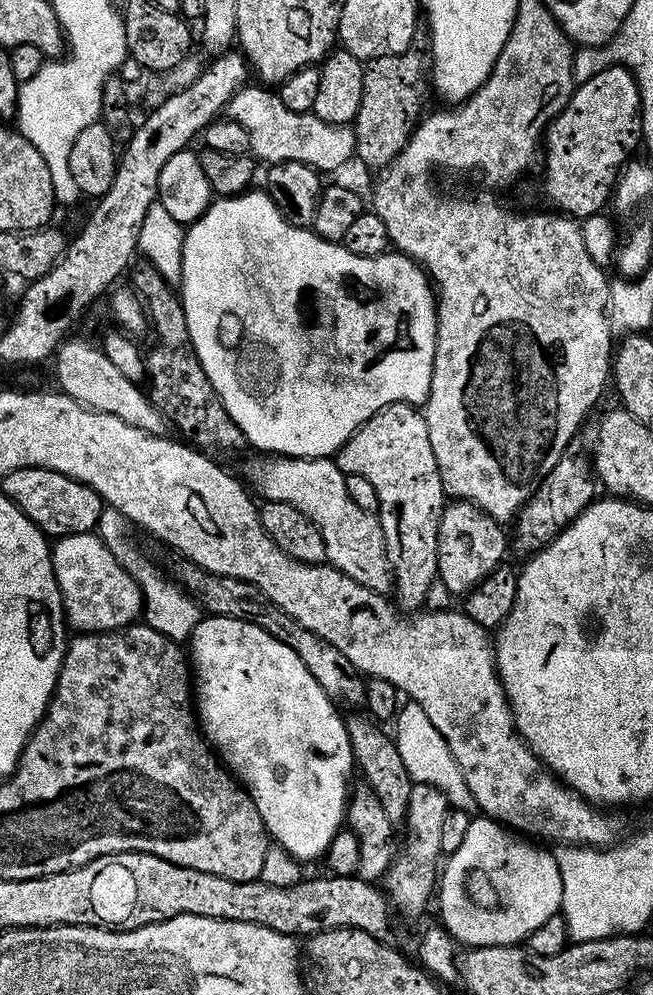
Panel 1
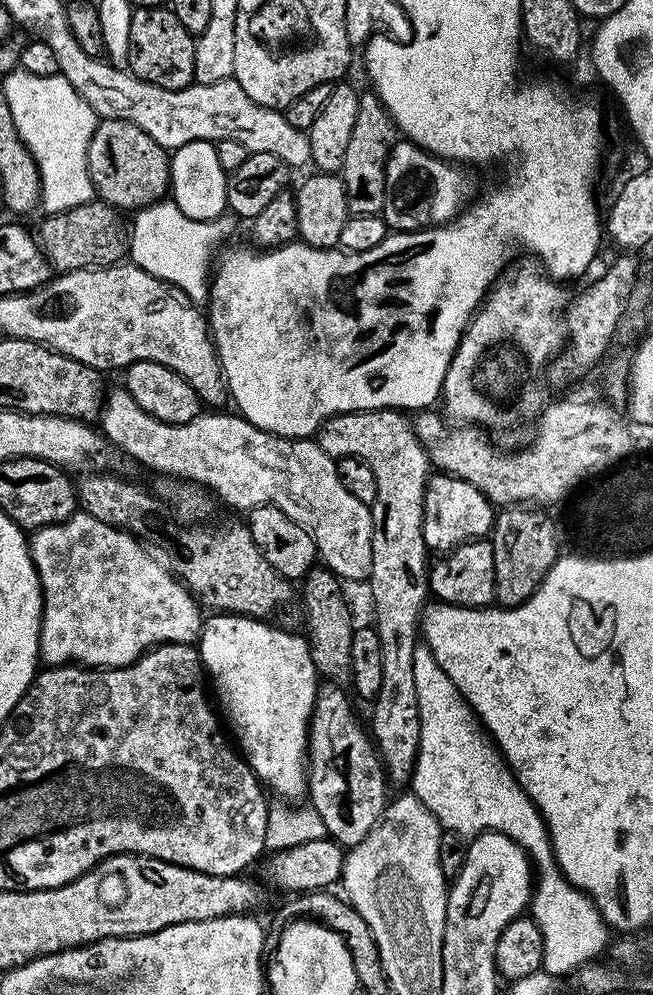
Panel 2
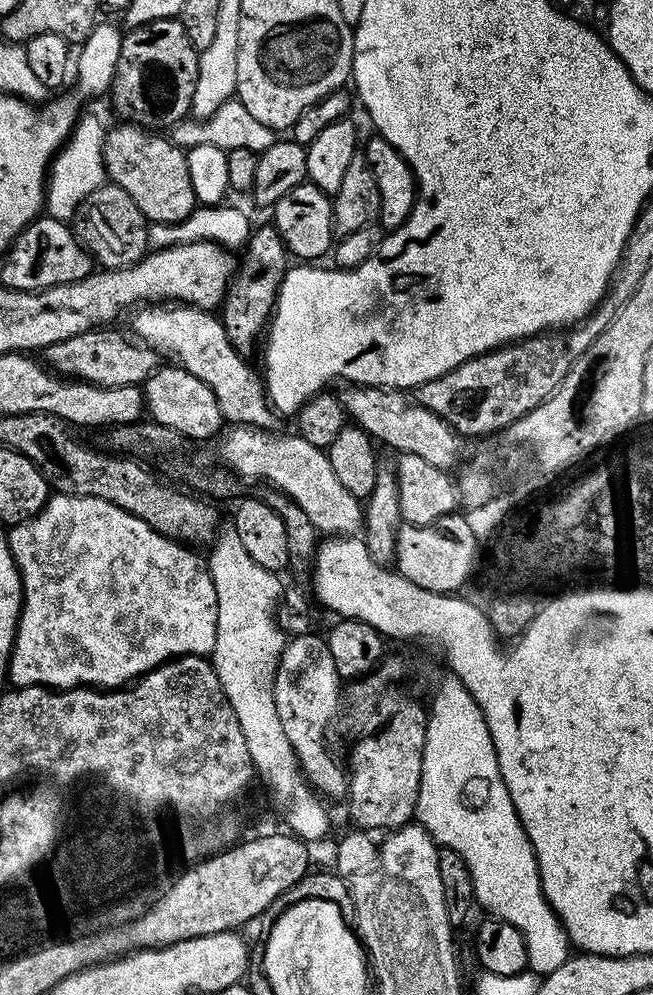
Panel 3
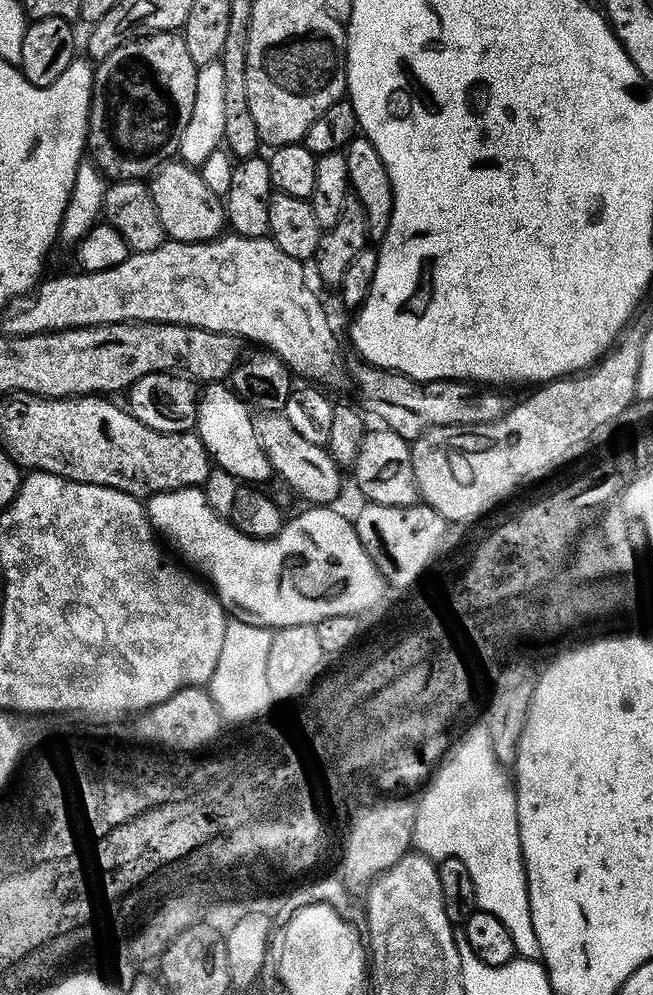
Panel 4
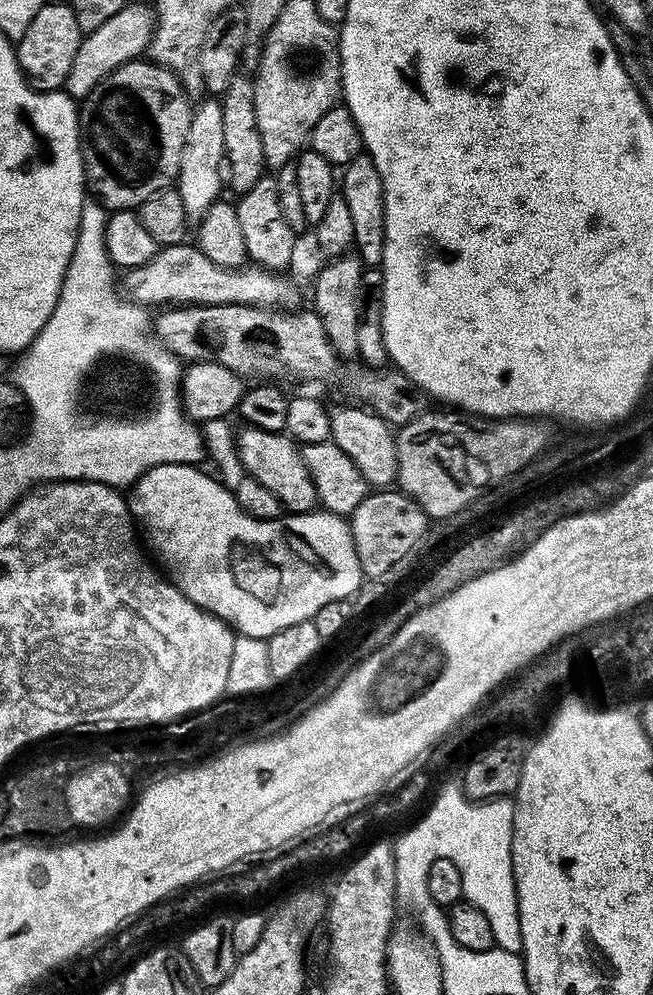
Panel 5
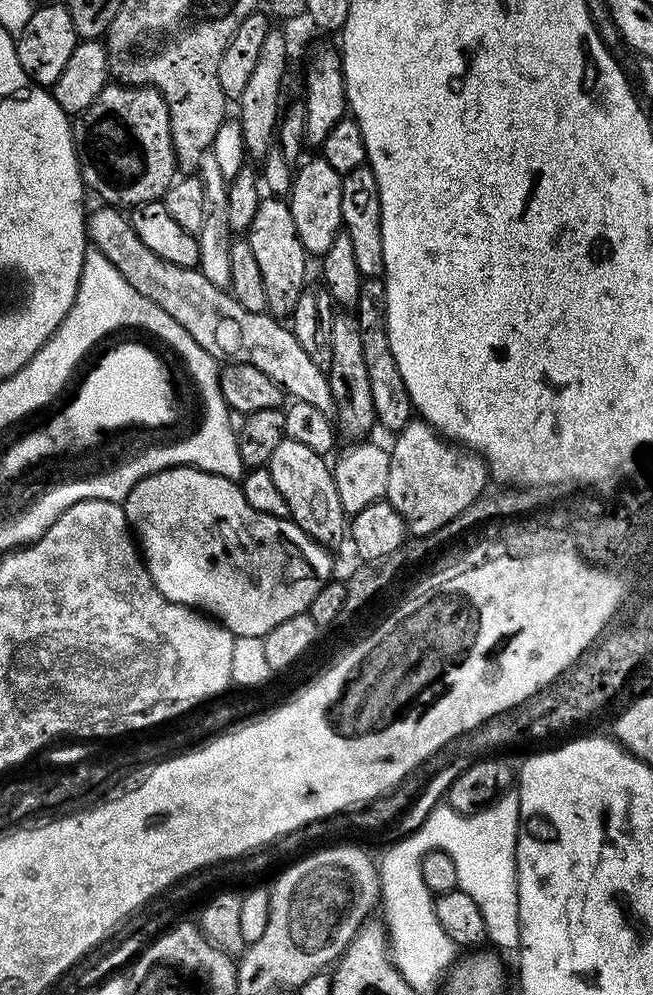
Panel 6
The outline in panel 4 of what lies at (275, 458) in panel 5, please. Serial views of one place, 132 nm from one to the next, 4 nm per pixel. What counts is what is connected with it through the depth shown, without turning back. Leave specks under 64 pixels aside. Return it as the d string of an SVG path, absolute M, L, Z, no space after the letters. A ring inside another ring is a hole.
M212 382L199 393L196 401L196 435L202 438L215 467L221 468L240 482L260 482L256 480L273 479L274 473L258 442L254 430L254 416L247 404L224 382Z

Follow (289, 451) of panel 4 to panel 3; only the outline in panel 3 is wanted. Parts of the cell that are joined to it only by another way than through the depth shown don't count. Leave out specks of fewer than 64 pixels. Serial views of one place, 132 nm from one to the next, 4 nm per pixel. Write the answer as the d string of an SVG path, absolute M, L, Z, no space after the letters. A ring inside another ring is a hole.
M152 302L135 309L131 331L139 343L147 344L165 357L173 356L175 363L185 368L194 378L206 382L218 398L220 413L232 426L272 430L277 427L278 413L272 407L261 377L248 365L249 361L230 346L224 323L219 315L190 304Z

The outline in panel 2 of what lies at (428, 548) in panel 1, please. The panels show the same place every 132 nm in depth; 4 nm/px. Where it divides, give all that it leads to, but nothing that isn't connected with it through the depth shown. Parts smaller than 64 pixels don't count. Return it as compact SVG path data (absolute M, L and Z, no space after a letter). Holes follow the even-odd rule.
M375 408L374 410L362 410L361 412L347 412L346 414L338 414L331 416L329 420L324 421L320 425L320 429L314 433L316 445L330 457L331 460L338 461L347 456L358 458L362 462L366 462L366 466L370 466L370 470L374 470L374 479L378 482L378 498L370 505L372 510L372 569L368 575L367 587L372 587L372 600L376 603L376 621L374 627L378 638L382 642L382 690L378 690L376 699L371 701L372 708L372 728L370 724L370 736L374 741L374 747L383 763L387 779L393 785L407 785L412 779L412 772L416 768L416 755L418 754L418 746L420 745L420 719L418 718L418 689L414 687L414 650L418 643L418 633L422 628L422 613L430 600L430 589L428 587L428 573L430 571L430 553L428 547L424 545L422 538L422 502L426 494L426 482L430 475L430 461L428 455L425 454L420 440L414 434L412 429L412 420L409 419L403 411L395 408Z

